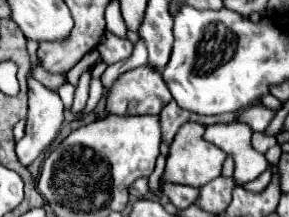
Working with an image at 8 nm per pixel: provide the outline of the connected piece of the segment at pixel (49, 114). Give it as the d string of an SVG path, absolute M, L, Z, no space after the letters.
M34 77L28 79L28 97L26 135L16 143L16 155L24 167L52 143L64 121L64 105L58 93L46 89Z

